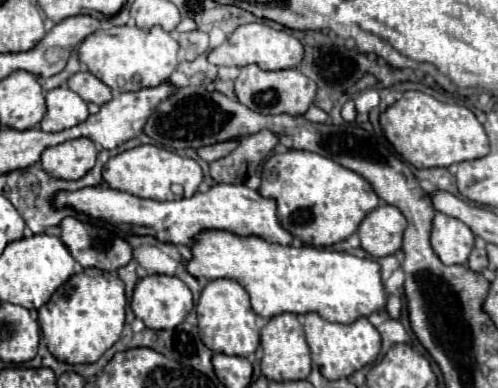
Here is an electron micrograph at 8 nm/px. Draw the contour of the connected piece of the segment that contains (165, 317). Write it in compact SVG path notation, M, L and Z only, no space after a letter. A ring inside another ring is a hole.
M154 274L154 276L142 278L136 284L130 306L132 306L134 314L136 314L136 318L140 318L146 324L146 328L172 330L172 328L176 328L178 324L184 322L184 318L188 316L188 312L192 310L194 304L192 304L192 292L188 290L188 286L180 278Z

